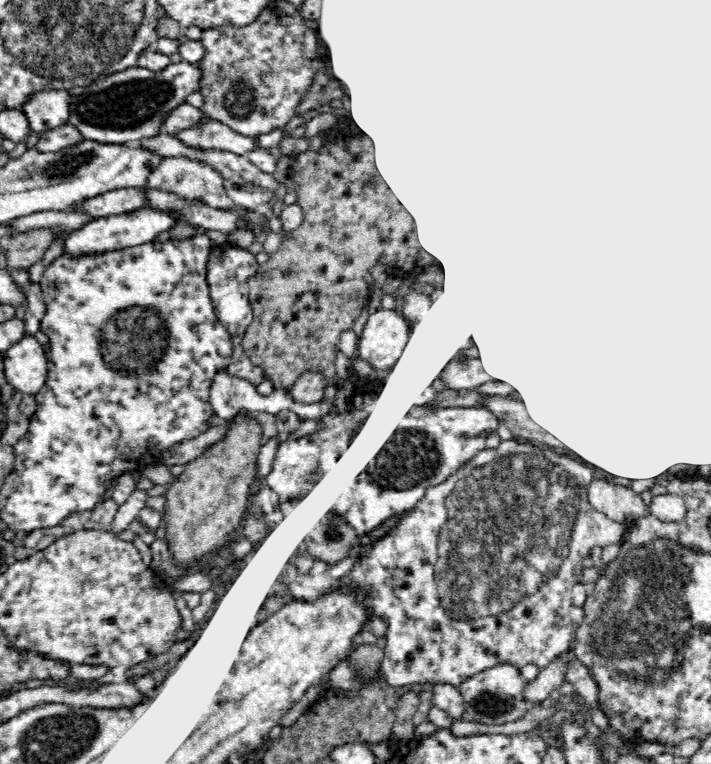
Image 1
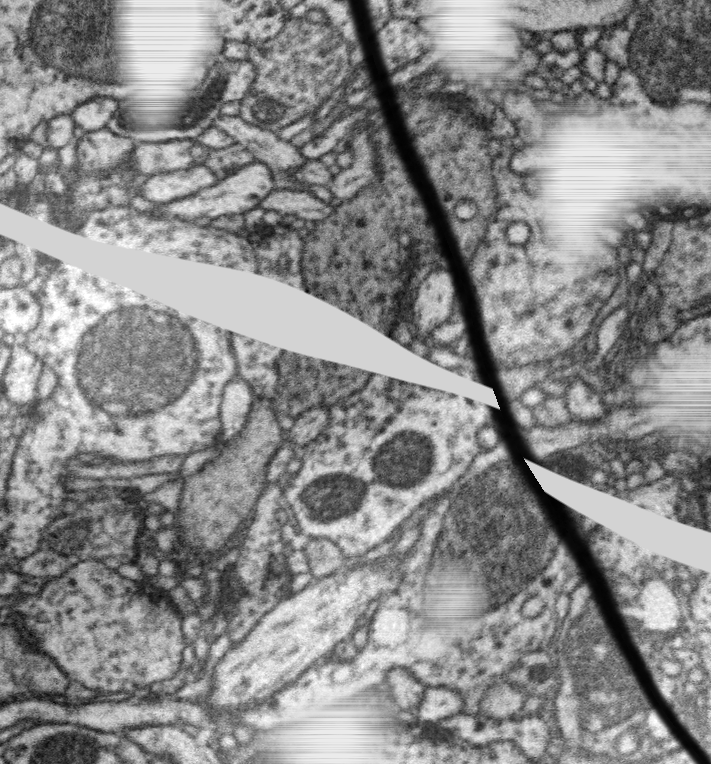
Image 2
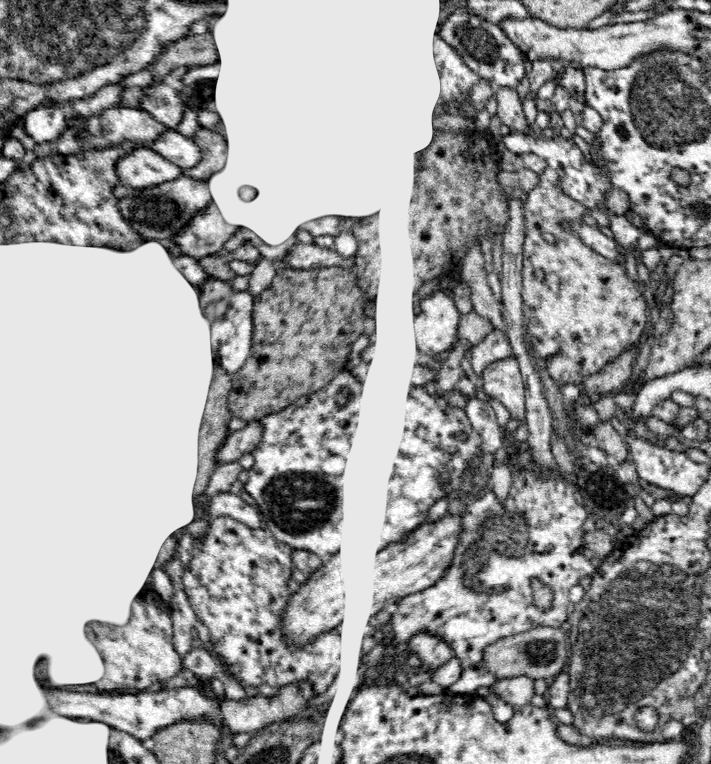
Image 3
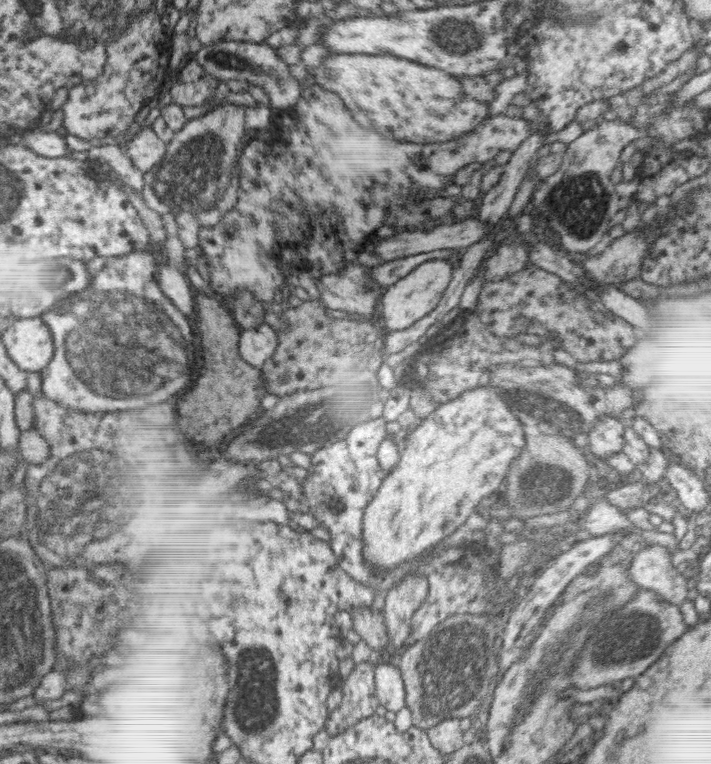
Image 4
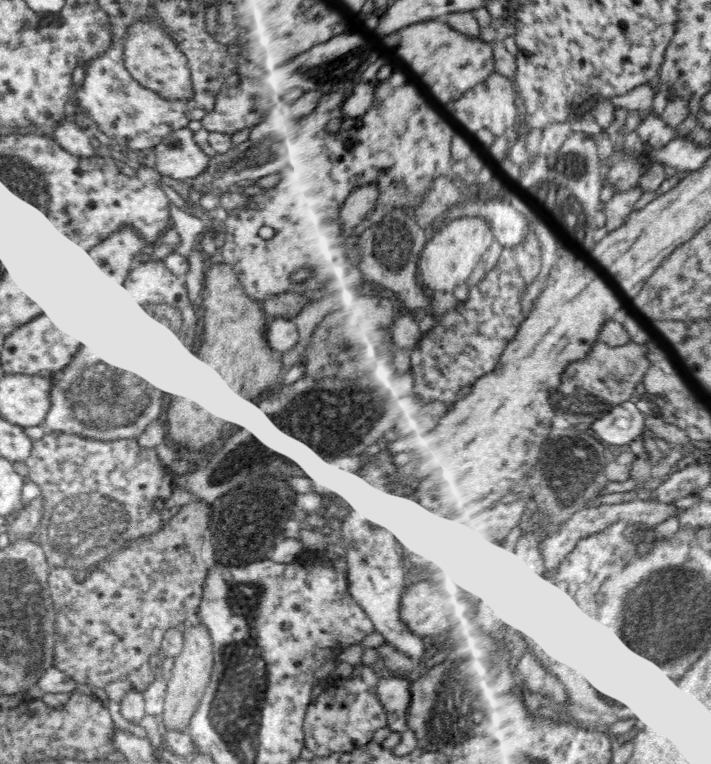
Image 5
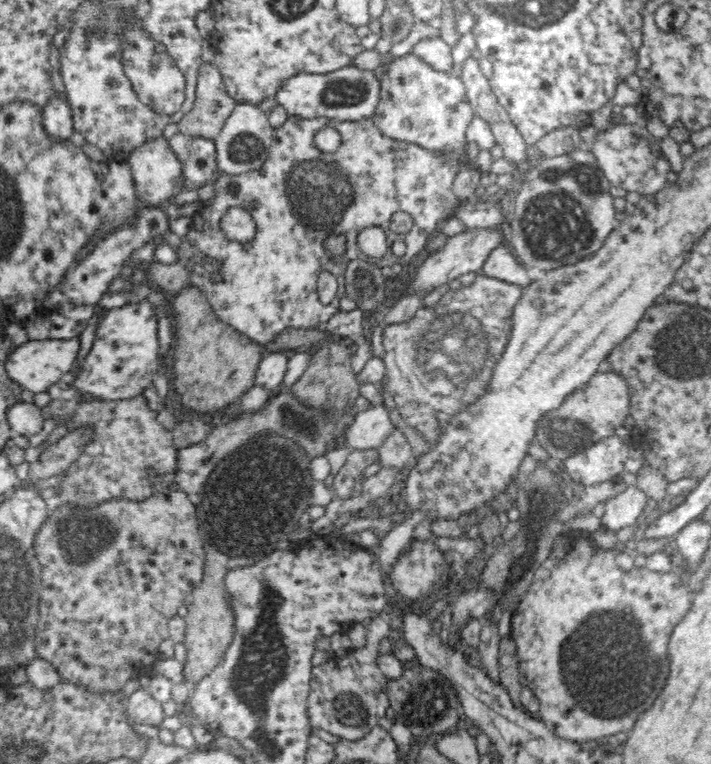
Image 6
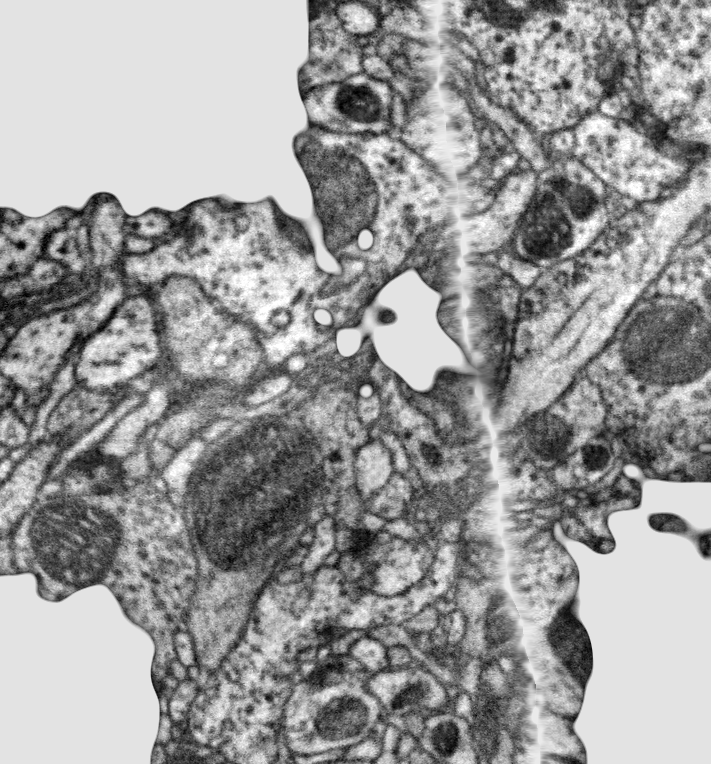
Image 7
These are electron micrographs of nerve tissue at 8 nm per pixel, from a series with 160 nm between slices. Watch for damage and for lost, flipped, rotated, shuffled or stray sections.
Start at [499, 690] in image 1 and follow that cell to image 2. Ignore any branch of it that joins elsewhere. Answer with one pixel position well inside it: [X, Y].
[440, 703]

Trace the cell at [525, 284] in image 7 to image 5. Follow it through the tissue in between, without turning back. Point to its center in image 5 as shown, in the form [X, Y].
[507, 227]

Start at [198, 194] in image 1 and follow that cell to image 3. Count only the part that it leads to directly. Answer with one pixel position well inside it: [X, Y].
[218, 155]

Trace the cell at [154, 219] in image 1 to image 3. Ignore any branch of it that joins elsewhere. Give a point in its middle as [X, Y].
[207, 233]

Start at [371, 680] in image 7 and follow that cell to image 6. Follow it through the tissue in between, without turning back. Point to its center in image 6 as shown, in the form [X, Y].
[424, 702]

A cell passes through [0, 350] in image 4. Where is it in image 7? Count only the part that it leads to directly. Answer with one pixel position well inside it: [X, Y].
[12, 434]

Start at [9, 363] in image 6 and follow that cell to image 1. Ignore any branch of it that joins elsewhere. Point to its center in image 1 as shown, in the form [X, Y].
[25, 367]

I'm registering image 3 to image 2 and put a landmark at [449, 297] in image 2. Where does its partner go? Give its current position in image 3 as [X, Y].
[445, 335]

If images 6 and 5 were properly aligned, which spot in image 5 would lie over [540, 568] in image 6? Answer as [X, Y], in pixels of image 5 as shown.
[575, 524]

